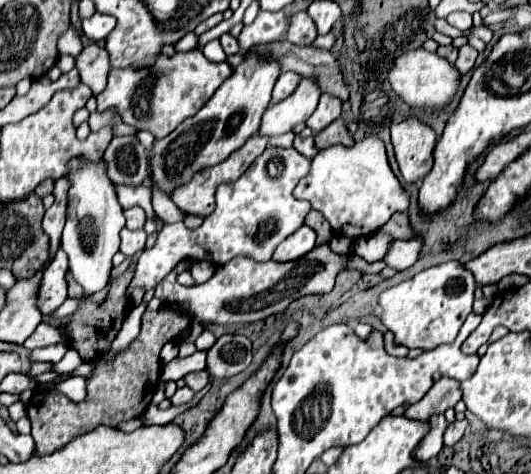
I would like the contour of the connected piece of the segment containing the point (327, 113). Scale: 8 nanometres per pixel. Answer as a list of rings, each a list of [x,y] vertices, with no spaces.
[[[323,93],[321,99],[319,99],[317,109],[315,109],[313,115],[307,119],[307,127],[309,127],[313,133],[323,131],[331,121],[335,121],[335,119],[341,115],[341,105],[343,105],[343,101],[341,101],[339,97],[331,97],[331,95]]]

